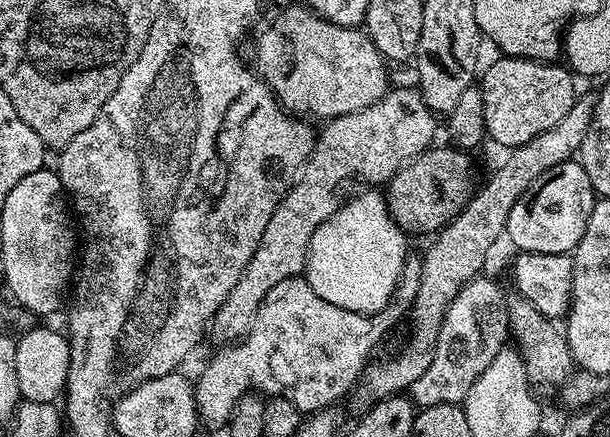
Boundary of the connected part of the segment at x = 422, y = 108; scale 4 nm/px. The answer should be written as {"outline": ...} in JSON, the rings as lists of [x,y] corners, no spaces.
{"outline":[[[416,86],[397,87],[387,90],[381,99],[375,101],[361,111],[347,113],[337,118],[331,118],[324,124],[325,128],[319,131],[314,138],[313,151],[307,161],[297,173],[296,179],[290,185],[287,194],[279,201],[275,213],[271,213],[271,221],[267,221],[267,229],[263,229],[263,237],[239,281],[235,281],[235,289],[227,293],[227,301],[219,305],[211,320],[211,331],[217,339],[223,341],[237,341],[249,330],[256,309],[267,293],[279,284],[293,276],[300,276],[305,270],[305,257],[309,249],[309,242],[315,229],[337,211],[343,202],[343,195],[337,190],[348,183],[357,185],[381,185],[391,178],[399,168],[404,167],[409,160],[414,159],[434,142],[433,130],[436,129],[435,112],[423,101],[420,90]]]}

